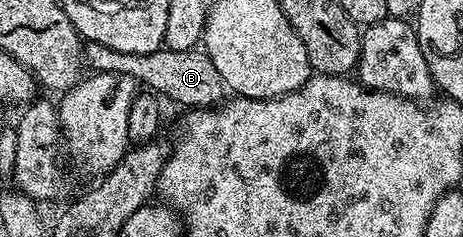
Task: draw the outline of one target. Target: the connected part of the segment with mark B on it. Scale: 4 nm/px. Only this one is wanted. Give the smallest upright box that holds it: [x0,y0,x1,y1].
[85,42,225,109]

